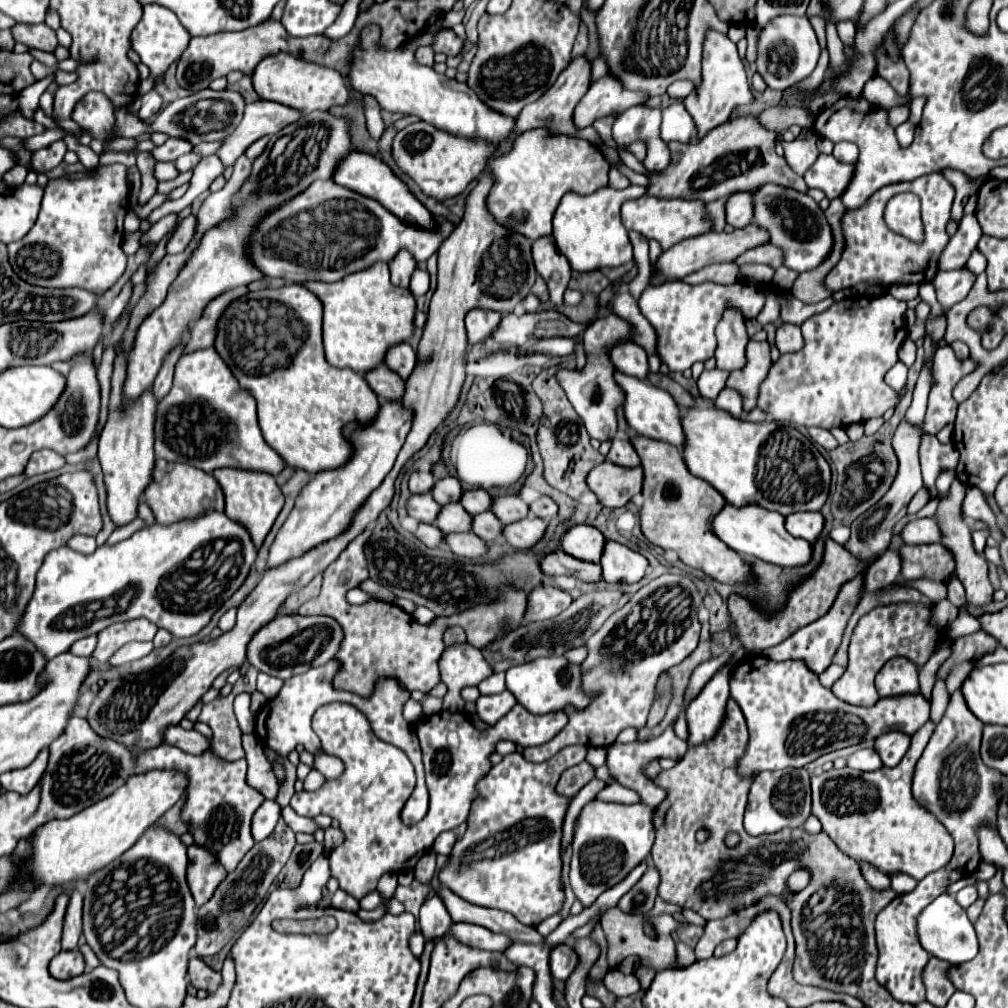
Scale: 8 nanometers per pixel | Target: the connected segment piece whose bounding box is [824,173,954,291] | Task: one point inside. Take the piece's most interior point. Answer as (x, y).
(871, 254)

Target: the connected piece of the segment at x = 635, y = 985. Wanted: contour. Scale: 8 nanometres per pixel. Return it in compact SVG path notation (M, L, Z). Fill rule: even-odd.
M614 969L609 970L603 979L604 985L608 987L608 991L612 991L616 997L634 995L636 991L640 991L641 989L636 973L632 973L632 975L625 975Z

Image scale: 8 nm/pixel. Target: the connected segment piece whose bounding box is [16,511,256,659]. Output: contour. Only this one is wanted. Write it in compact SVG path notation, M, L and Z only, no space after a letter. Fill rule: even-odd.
M214 511L170 527L154 523L116 545L98 547L92 555L82 555L70 547L60 547L50 551L44 559L44 565L36 577L34 595L18 621L16 631L32 641L44 659L66 653L74 641L96 635L110 623L136 617L146 617L154 625L170 631L174 637L194 637L210 623L220 605L224 605L242 587L254 559L256 551L248 531L224 513Z

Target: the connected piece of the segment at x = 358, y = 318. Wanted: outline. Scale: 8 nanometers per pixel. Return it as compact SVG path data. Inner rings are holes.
M376 263L370 271L346 275L338 283L304 283L320 295L324 303L324 353L334 367L348 367L360 375L384 363L390 347L408 343L414 335L416 299L410 289L398 289L390 283L386 263Z

